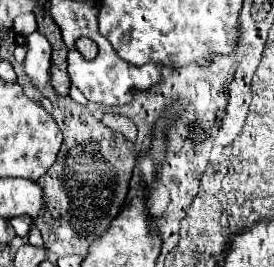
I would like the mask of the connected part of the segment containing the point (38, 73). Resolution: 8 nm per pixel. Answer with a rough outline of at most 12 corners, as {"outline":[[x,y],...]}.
{"outline":[[40,32],[26,38],[24,72],[34,88],[50,82],[50,42]]}

